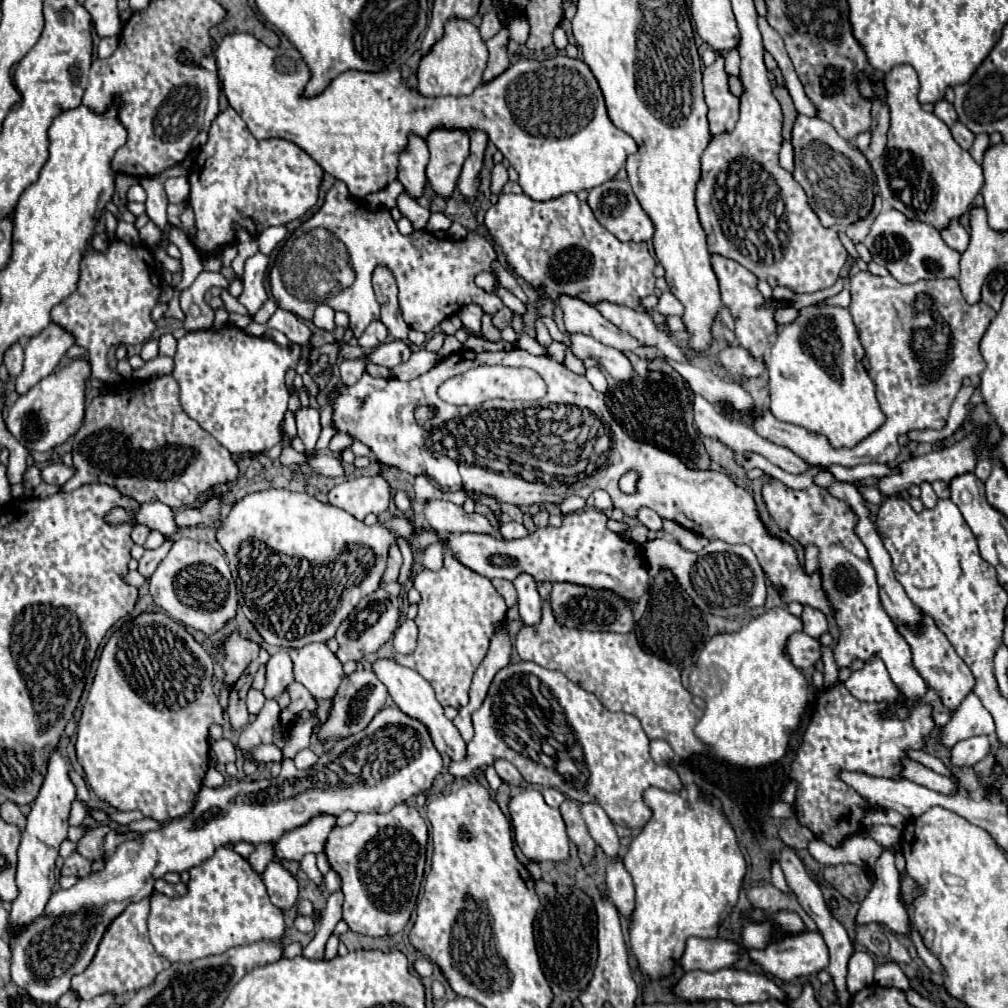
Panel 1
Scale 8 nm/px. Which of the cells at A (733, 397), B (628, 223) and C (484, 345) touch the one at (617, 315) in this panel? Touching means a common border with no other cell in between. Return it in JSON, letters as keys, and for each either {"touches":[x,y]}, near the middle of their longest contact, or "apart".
{"A":{"touches":[637,339]},"B":"apart","C":"apart"}

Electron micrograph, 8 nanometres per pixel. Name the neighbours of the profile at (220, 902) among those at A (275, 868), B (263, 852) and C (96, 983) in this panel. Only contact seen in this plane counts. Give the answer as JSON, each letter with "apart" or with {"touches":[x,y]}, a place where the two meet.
{"A":{"touches":[268,895]},"B":{"touches":[253,867]},"C":{"touches":[150,938]}}

